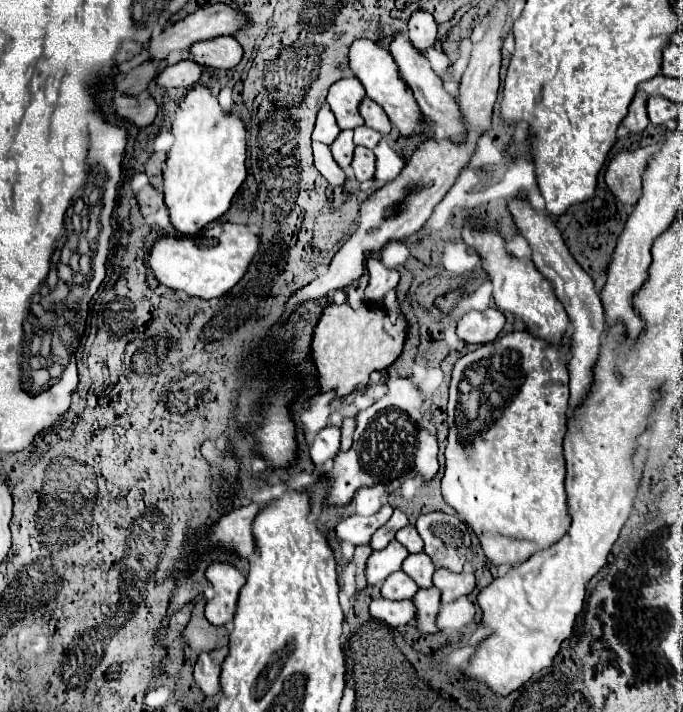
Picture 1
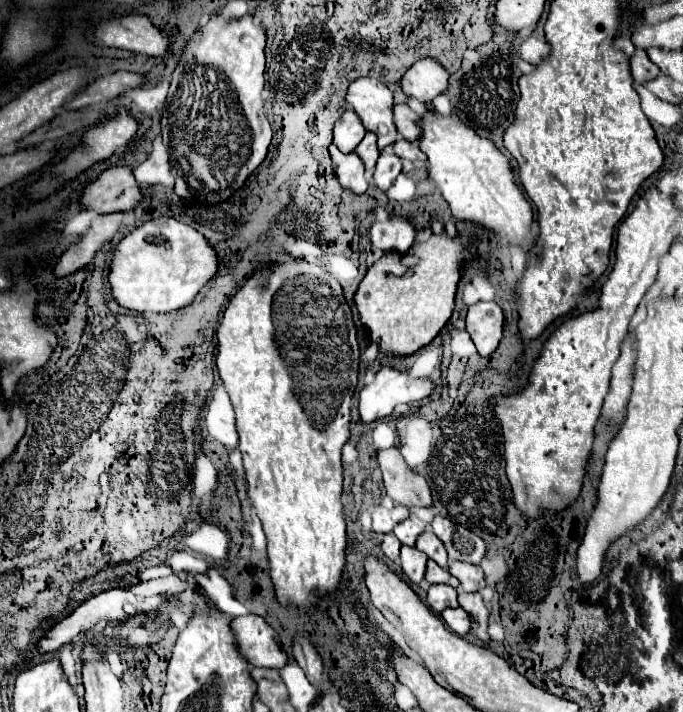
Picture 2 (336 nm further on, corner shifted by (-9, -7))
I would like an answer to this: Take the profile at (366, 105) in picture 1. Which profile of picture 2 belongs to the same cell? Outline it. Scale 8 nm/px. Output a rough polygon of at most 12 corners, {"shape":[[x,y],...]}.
{"shape":[[407,104],[393,106],[397,134],[419,140],[419,114]]}

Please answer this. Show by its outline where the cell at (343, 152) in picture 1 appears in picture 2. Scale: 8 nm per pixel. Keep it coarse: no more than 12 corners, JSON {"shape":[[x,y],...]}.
{"shape":[[371,132],[355,148],[355,154],[371,170],[379,158],[377,136]]}

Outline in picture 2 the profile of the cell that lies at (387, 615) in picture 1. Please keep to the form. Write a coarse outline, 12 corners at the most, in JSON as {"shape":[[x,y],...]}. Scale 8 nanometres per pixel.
{"shape":[[461,608],[441,612],[443,622],[459,636],[469,632],[469,616]]}

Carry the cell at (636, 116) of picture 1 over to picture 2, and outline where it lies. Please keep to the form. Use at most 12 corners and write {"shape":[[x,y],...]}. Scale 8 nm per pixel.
{"shape":[[643,50],[631,56],[631,74],[637,84],[659,76],[659,68]]}

